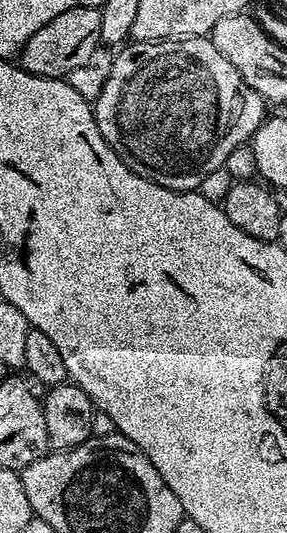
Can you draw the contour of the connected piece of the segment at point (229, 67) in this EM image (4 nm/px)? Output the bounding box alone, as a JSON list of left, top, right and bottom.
[92,37,268,191]

